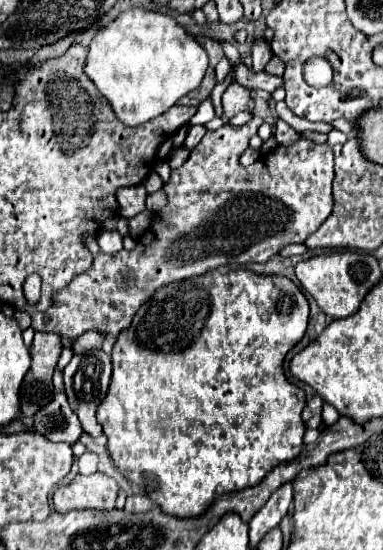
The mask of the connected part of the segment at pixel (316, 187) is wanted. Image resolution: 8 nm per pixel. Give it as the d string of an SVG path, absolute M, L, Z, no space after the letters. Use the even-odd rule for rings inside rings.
M255 116L249 124L245 124L245 126L241 126L241 128L231 128L231 126L225 124L223 128L219 128L219 130L215 130L215 132L207 132L207 134L203 136L203 140L193 148L191 156L189 156L179 168L171 170L169 182L163 184L163 190L165 190L165 194L167 194L167 206L163 206L161 210L153 212L153 222L151 222L149 230L143 232L143 234L137 238L135 248L129 250L129 252L123 249L121 252L117 252L117 254L114 255L99 252L94 256L91 266L89 266L85 272L73 276L73 280L71 280L63 290L55 292L55 294L51 296L53 304L51 304L45 312L37 312L37 314L33 316L33 324L31 324L31 326L33 326L35 330L39 330L39 332L55 332L55 334L63 334L63 336L67 336L67 338L71 338L71 340L75 340L77 336L81 336L81 334L87 332L87 330L95 330L95 332L103 332L103 334L117 336L121 330L125 330L127 326L131 326L131 320L133 320L135 312L139 310L139 306L141 306L147 298L151 298L151 294L153 294L159 286L167 286L167 284L177 282L177 280L183 280L183 278L199 276L199 274L205 274L207 270L223 268L223 264L233 266L233 264L237 264L237 262L267 262L273 254L281 252L287 244L305 242L307 236L313 234L315 228L319 228L319 226L327 220L327 216L331 214L331 210L333 210L333 192L331 192L331 180L333 180L333 150L331 150L329 144L315 144L313 140L301 136L295 144L291 144L291 146L277 146L277 148L271 150L269 154L263 154L255 164L251 164L251 166L245 168L245 166L239 164L239 156L241 156L243 150L249 146L249 138L257 134L257 128L259 128L261 122L263 122L263 118ZM183 236L185 236L185 248L175 248Z

